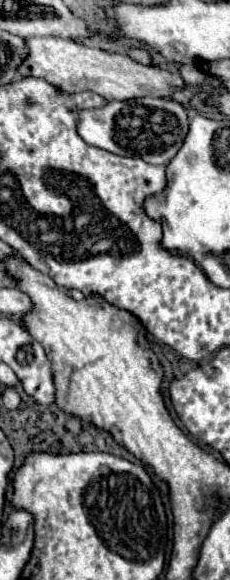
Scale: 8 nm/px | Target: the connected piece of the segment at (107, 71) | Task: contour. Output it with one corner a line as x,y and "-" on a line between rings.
31,37
25,39
25,45
29,45
29,57
19,65
19,73
23,77
41,77
65,93
93,91
107,101
125,101
137,97
169,97
173,91
183,89
179,73
139,65
121,53
109,53
59,37

